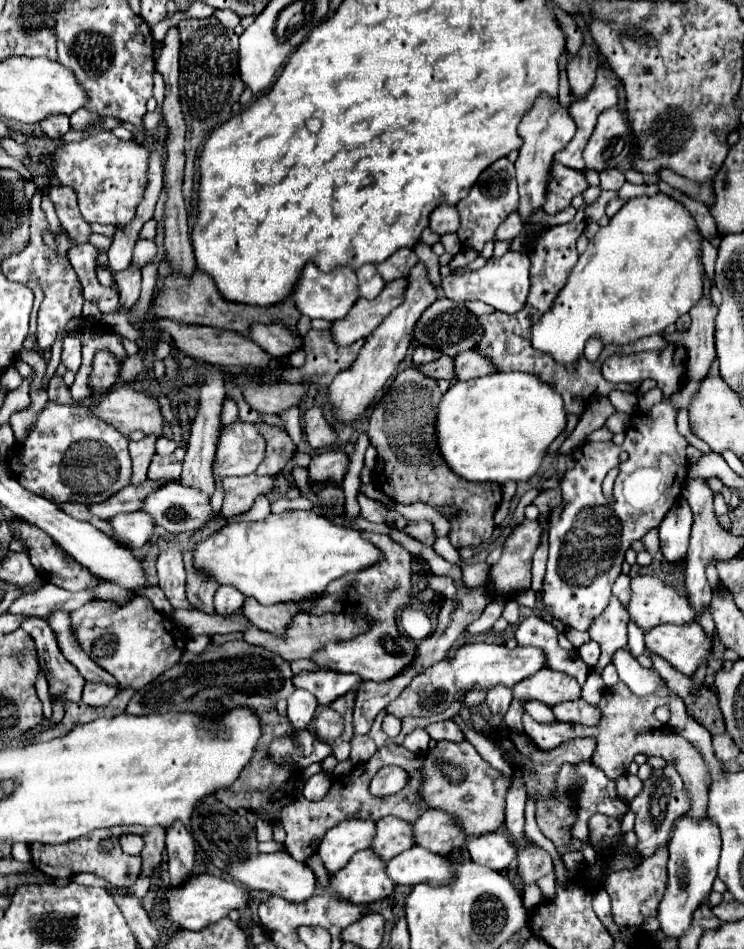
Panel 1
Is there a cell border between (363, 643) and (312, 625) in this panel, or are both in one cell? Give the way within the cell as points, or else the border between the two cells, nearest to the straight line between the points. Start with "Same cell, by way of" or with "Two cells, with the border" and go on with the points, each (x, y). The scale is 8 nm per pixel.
Two cells, with the border (369, 625), (365, 632), (357, 634), (351, 640), (328, 642), (324, 644), (323, 648), (319, 649)

